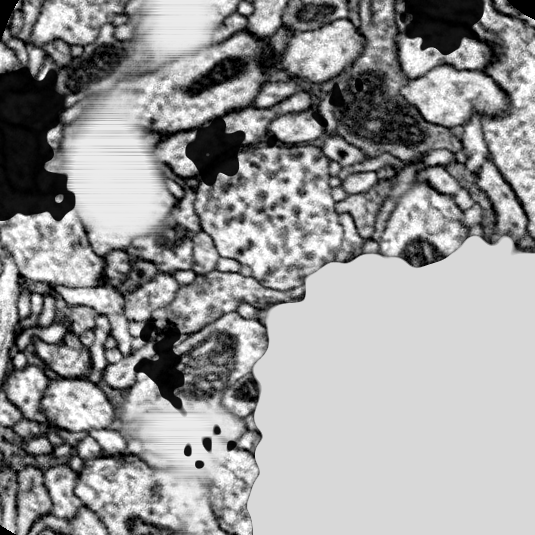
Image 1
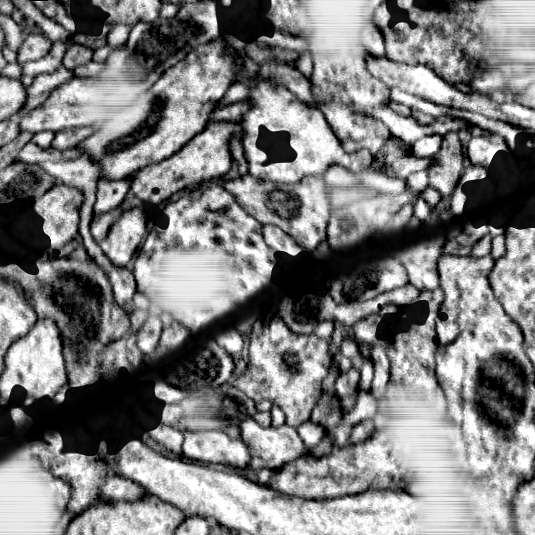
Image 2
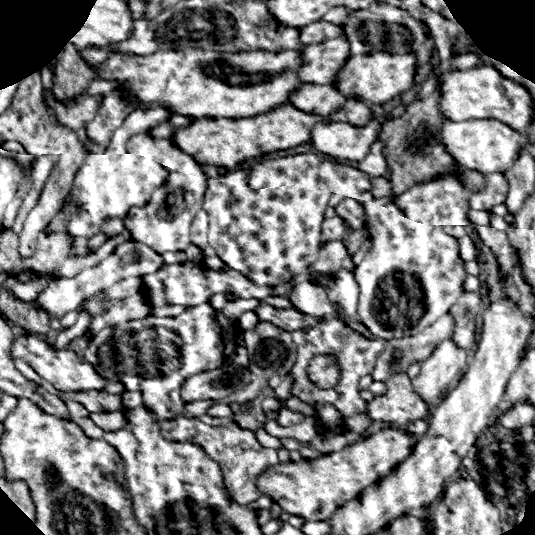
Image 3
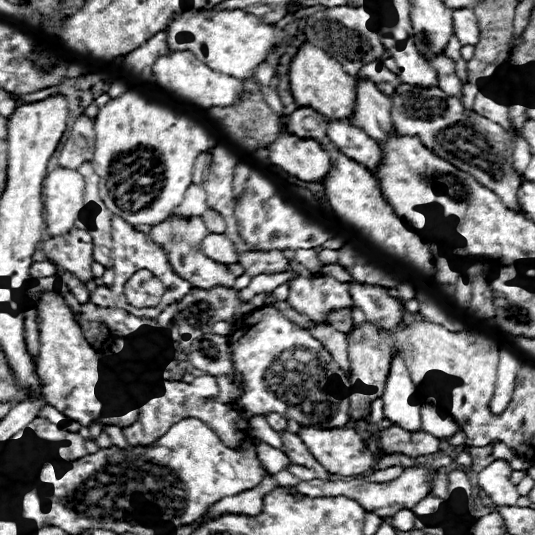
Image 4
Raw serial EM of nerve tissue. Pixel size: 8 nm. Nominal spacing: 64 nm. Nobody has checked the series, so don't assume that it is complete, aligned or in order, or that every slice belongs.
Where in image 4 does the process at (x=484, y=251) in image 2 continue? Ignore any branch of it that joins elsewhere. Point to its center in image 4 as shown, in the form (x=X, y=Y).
(x=273, y=461)

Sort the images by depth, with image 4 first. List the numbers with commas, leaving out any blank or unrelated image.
4, 3, 2, 1

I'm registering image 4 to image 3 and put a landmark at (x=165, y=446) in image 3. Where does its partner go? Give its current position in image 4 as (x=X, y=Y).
(x=223, y=445)

